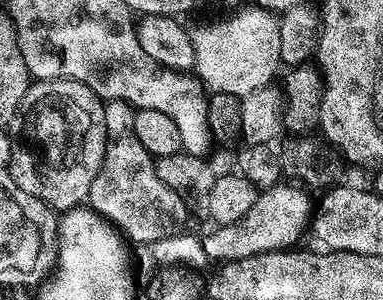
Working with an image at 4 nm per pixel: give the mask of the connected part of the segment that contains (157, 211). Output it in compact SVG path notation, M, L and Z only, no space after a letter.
M115 99L104 106L106 152L96 173L96 181L92 181L88 206L113 223L127 240L153 245L179 234L188 220L188 212L184 201L160 181L155 156L140 145L134 112L135 108Z

